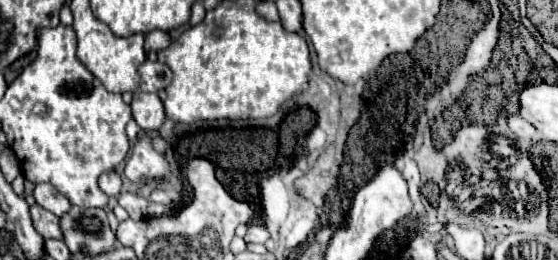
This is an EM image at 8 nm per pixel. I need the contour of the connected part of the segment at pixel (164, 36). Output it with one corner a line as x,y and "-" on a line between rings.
150,31
148,35
146,35
146,45
144,45
144,49
146,51
160,51
160,49
166,49
170,45
170,33
166,33
166,31

